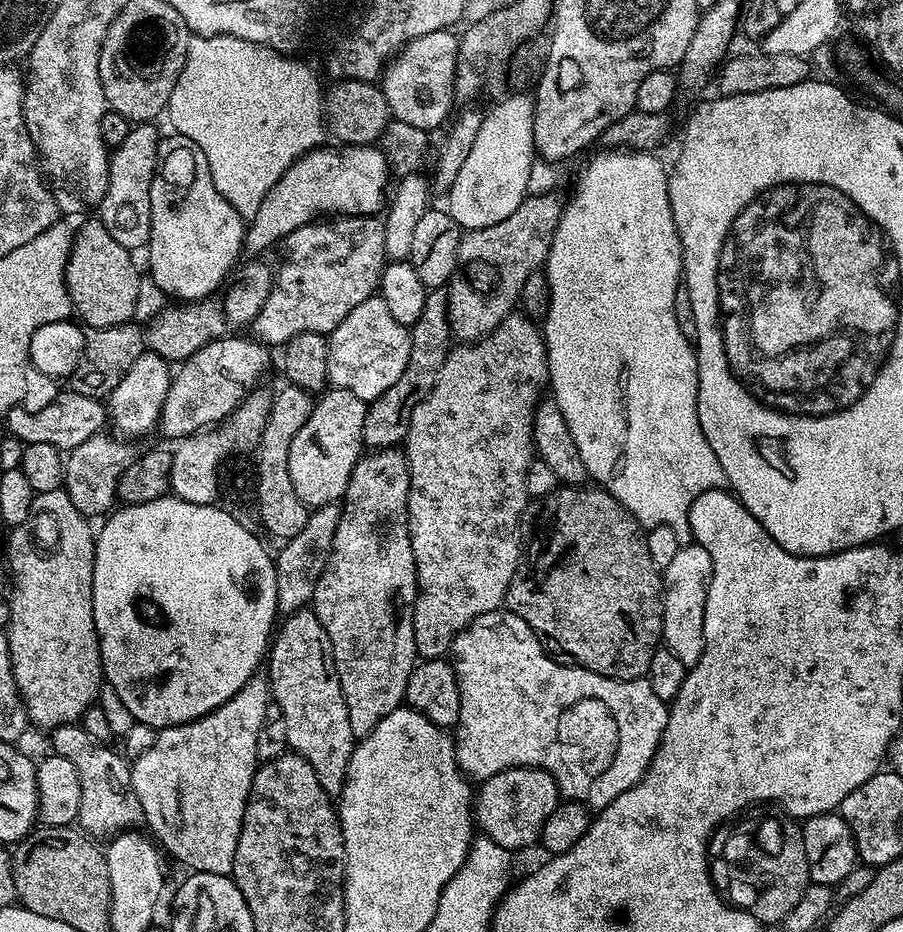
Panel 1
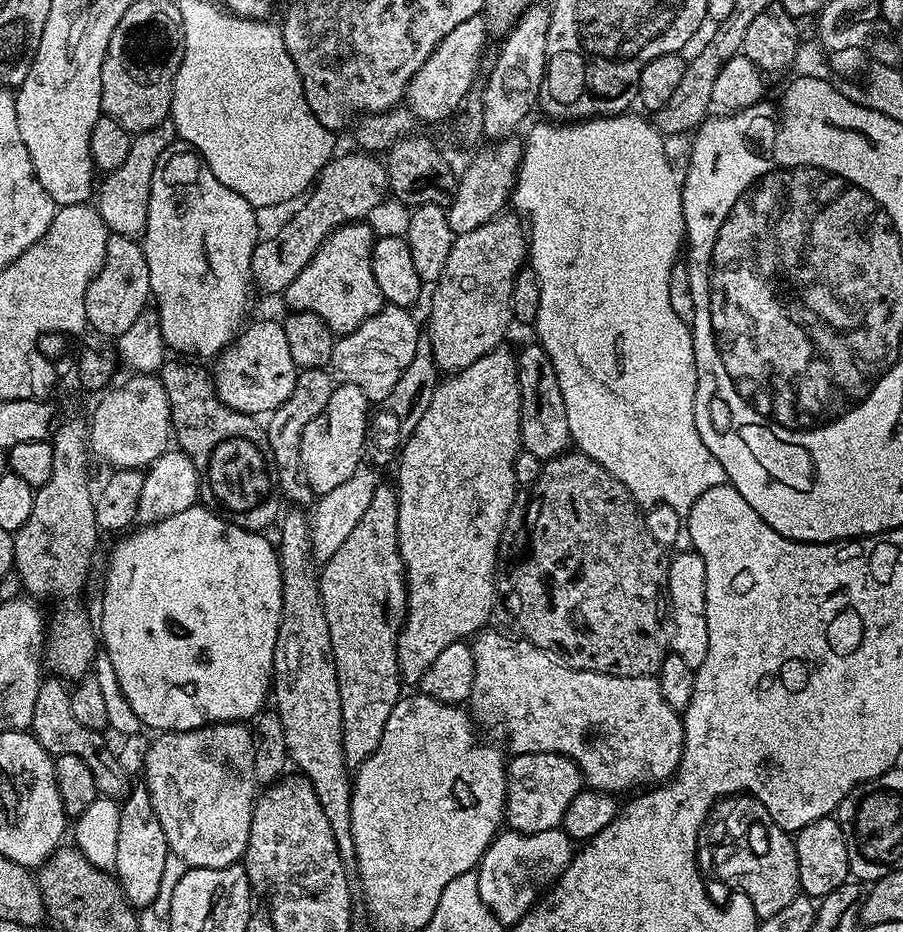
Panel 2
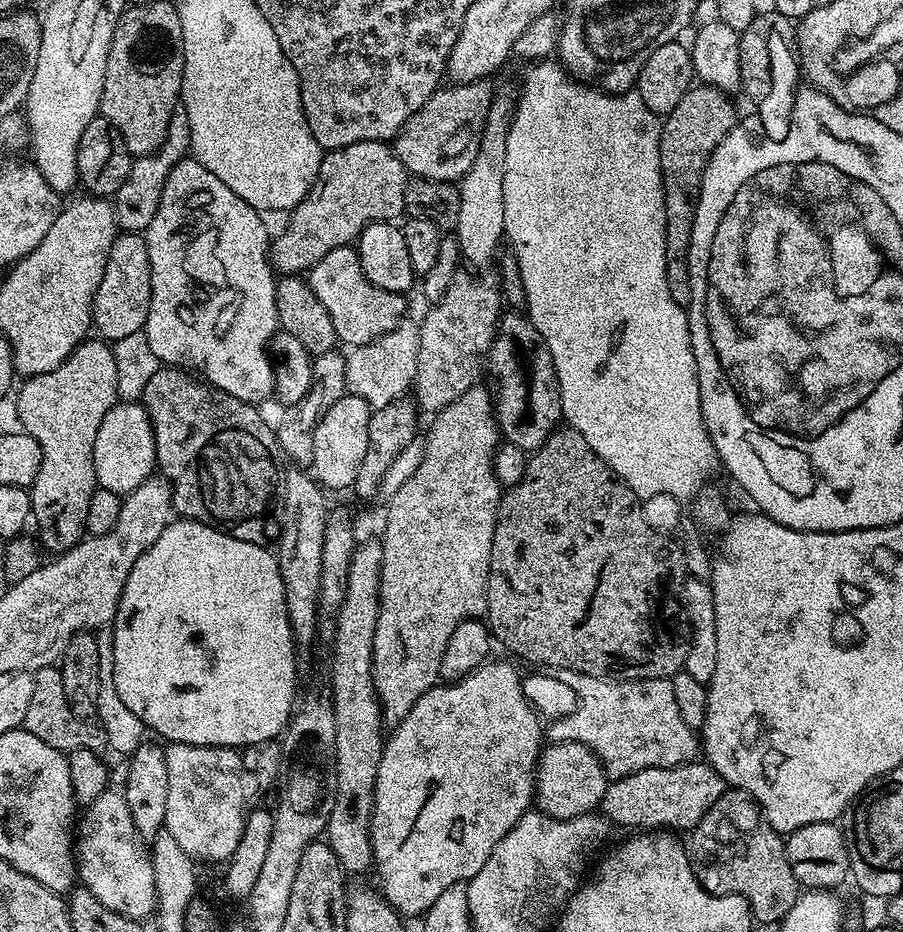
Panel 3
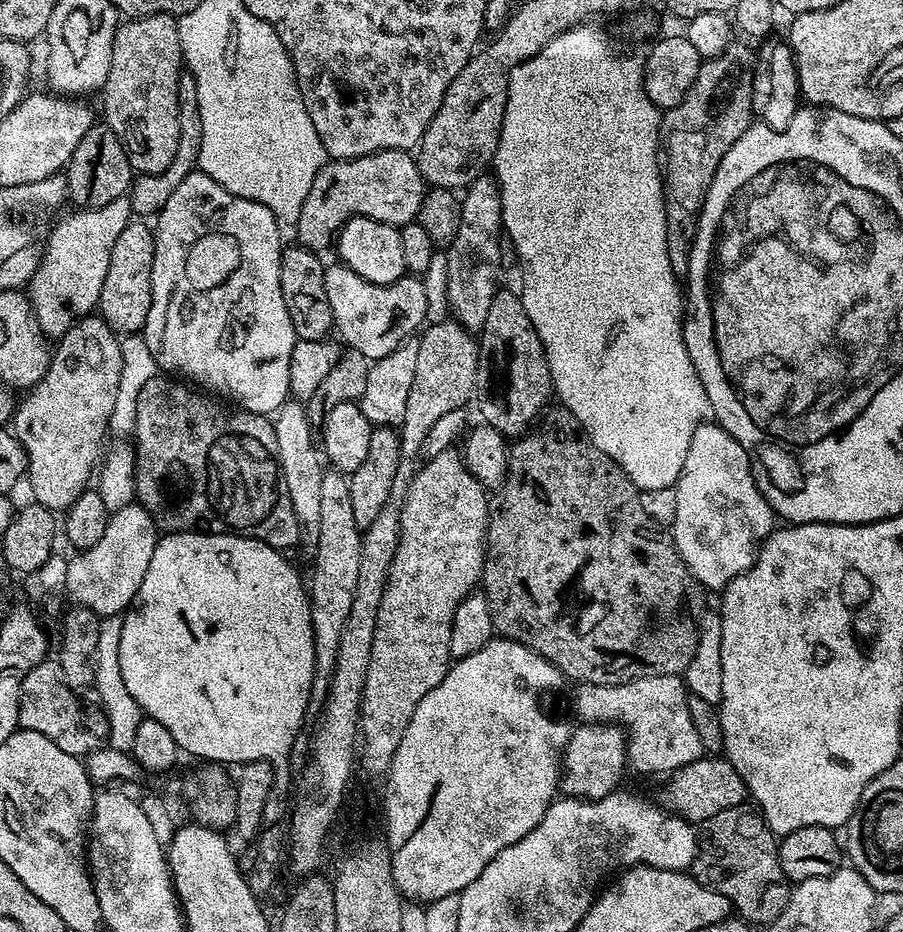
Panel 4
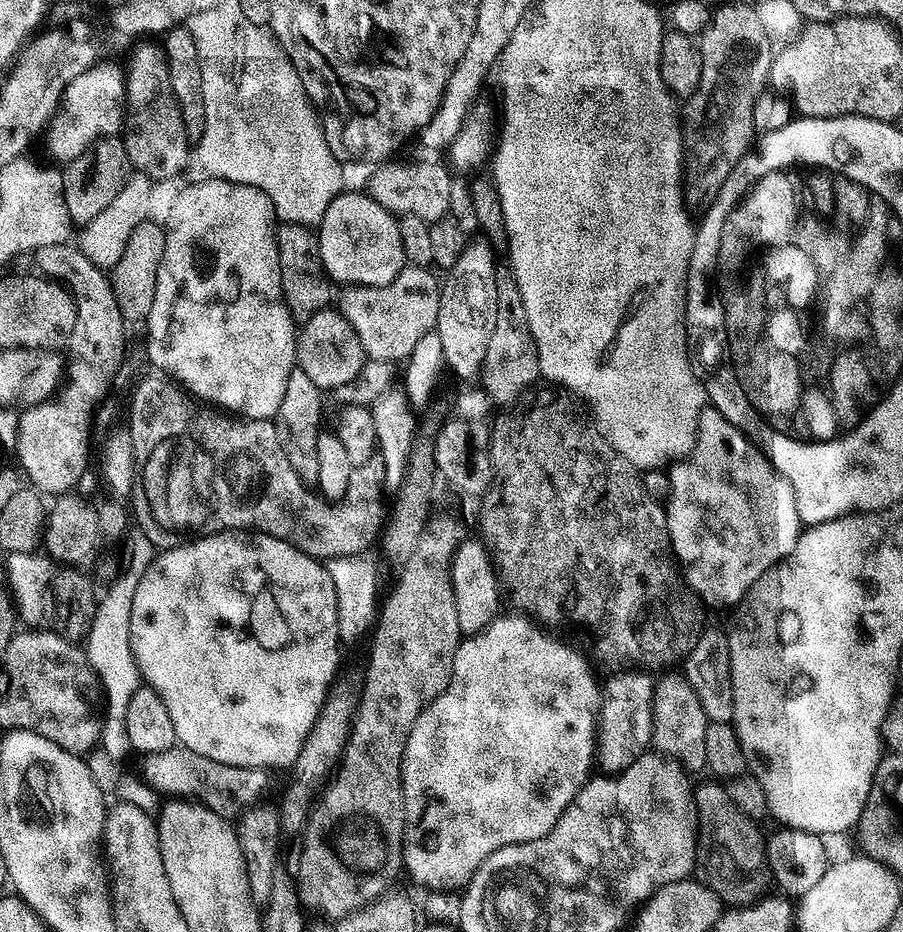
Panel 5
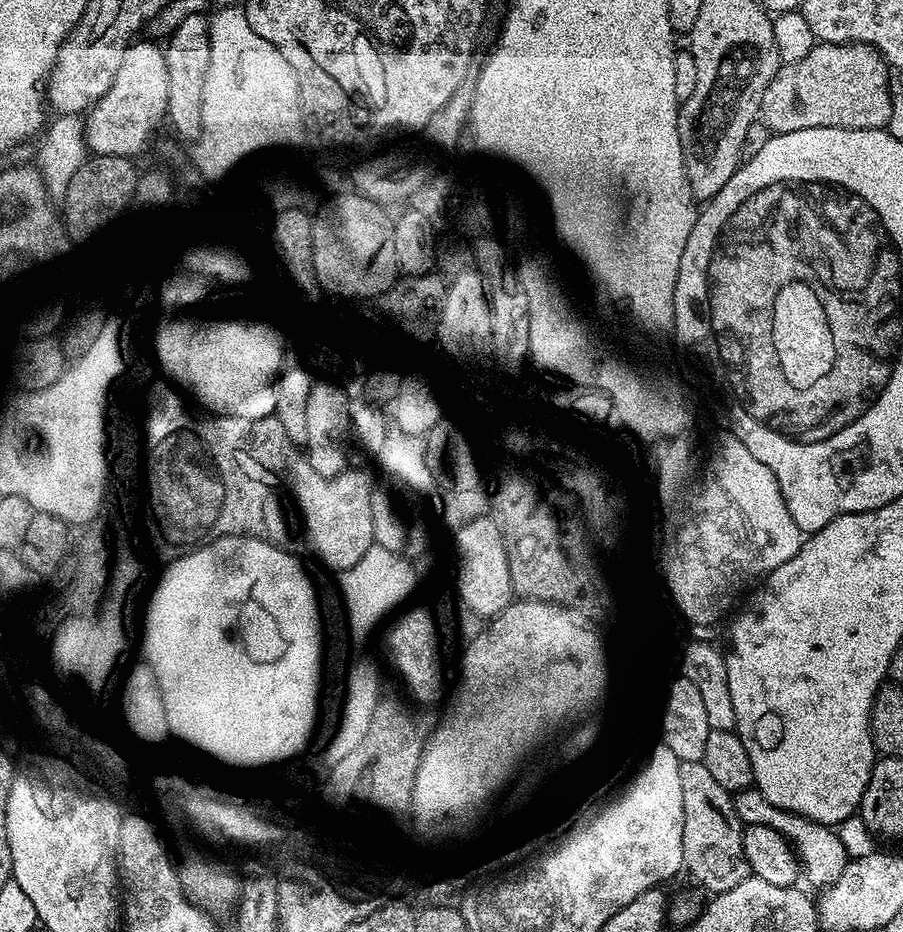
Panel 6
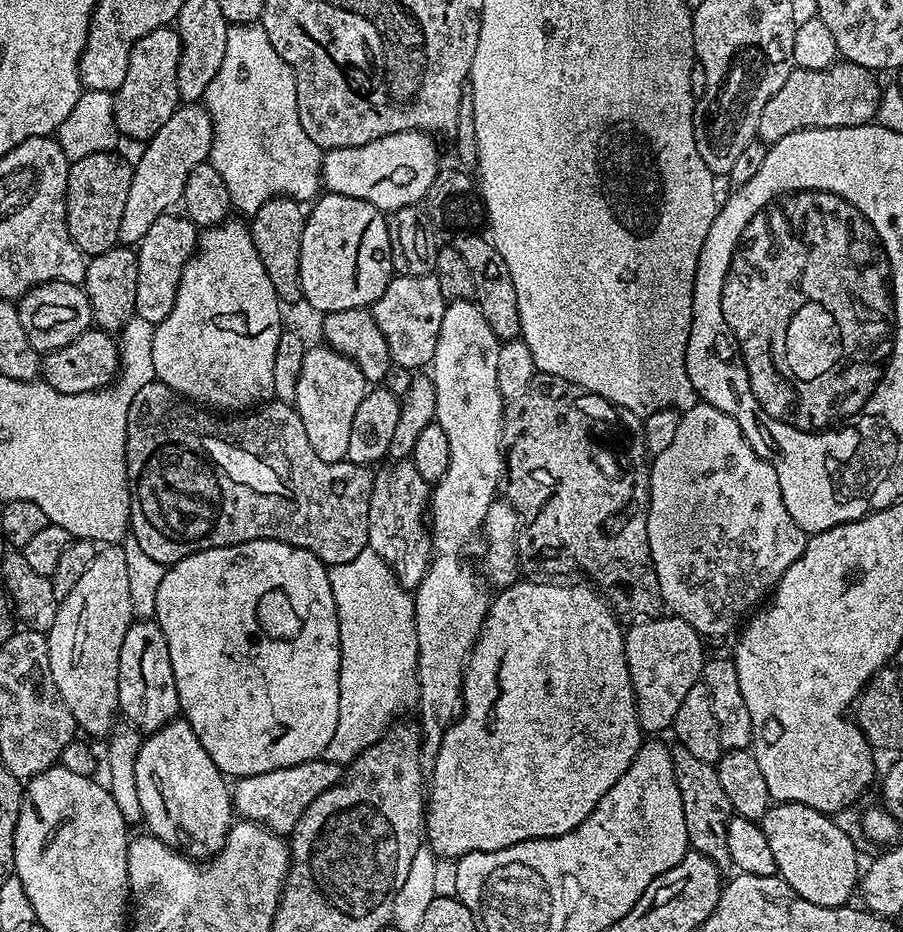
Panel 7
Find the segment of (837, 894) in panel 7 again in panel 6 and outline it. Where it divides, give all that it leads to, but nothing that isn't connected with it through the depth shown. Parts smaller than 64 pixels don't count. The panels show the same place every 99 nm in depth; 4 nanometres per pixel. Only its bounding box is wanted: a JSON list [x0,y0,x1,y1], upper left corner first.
[734,786,850,889]

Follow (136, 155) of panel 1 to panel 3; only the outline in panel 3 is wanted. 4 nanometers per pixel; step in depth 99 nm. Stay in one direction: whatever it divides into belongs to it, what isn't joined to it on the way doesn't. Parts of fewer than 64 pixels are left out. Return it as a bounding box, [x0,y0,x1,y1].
[114,106,191,233]

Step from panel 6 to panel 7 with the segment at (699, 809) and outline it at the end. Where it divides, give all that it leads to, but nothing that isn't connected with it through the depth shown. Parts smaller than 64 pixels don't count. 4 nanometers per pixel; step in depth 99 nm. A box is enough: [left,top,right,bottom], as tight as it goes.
[672,747,732,870]

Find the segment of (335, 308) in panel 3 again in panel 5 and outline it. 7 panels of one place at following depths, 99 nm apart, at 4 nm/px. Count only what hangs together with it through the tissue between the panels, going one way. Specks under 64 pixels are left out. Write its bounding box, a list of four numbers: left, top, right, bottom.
[338,266,441,362]

